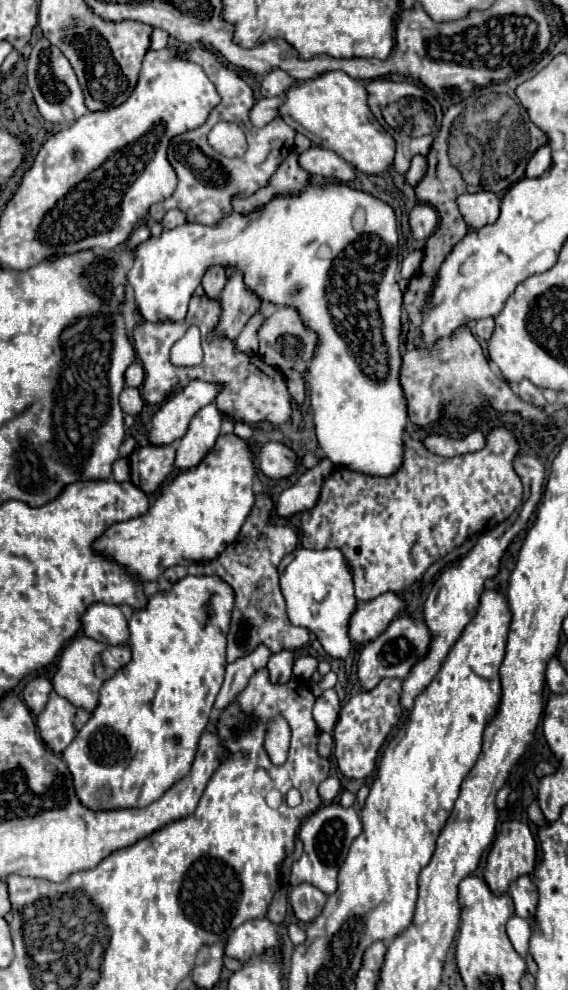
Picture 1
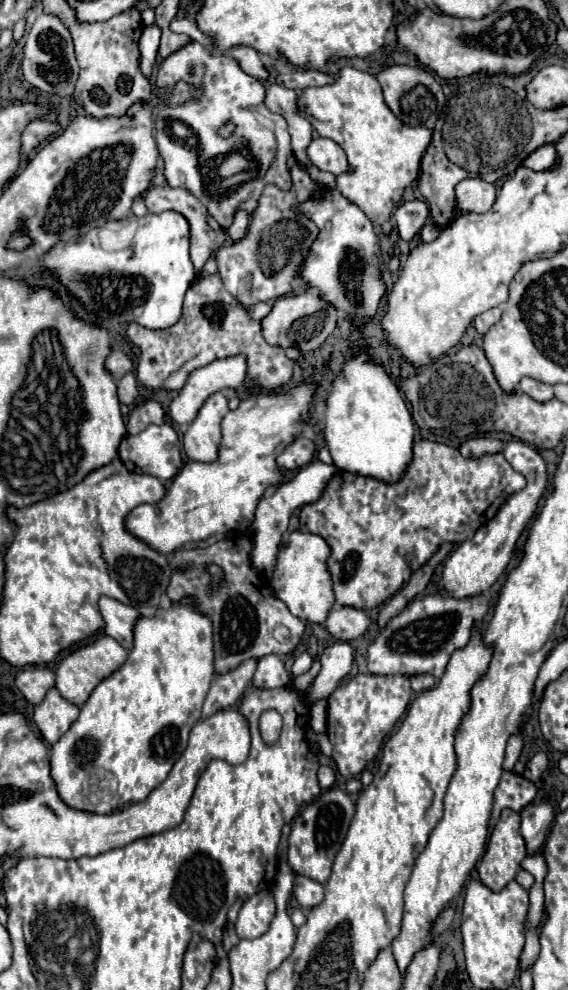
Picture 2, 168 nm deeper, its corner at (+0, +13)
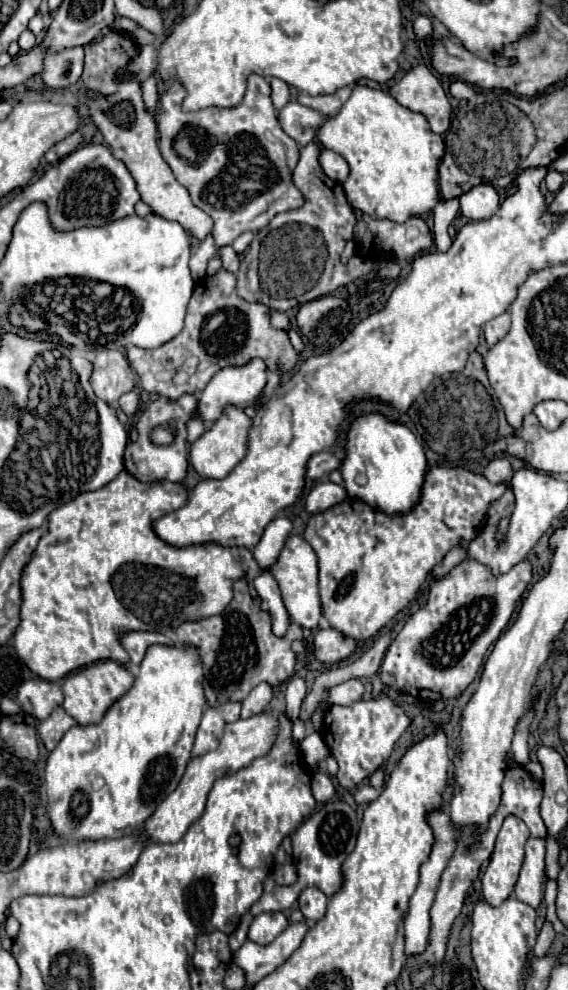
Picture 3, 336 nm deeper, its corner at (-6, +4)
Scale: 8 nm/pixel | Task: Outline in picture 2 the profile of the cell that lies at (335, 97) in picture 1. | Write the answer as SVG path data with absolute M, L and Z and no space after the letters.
M350 65L340 67L334 83L304 89L298 95L298 109L314 117L312 127L318 135L336 141L354 167L352 173L344 173L336 179L336 187L378 223L381 235L389 235L393 227L392 207L400 201L404 189L416 181L420 159L432 139L432 131L424 127L406 127L386 107L376 77Z

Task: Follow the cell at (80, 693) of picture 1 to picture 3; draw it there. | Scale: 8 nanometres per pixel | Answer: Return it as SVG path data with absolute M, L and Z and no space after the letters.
M102 660L102 662L94 662L86 668L80 668L72 674L66 676L64 684L62 684L62 692L64 692L64 704L62 708L66 710L66 714L70 714L80 726L90 726L90 724L98 724L102 722L106 710L118 700L122 698L122 694L126 694L126 690L130 690L134 678L128 672L126 666L112 662L112 660Z

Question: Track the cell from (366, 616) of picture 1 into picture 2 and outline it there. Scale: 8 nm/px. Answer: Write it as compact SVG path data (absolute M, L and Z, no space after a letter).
M334 605L326 619L326 629L338 641L352 641L352 639L364 635L366 629L370 627L370 623L372 623L372 619L366 609Z

